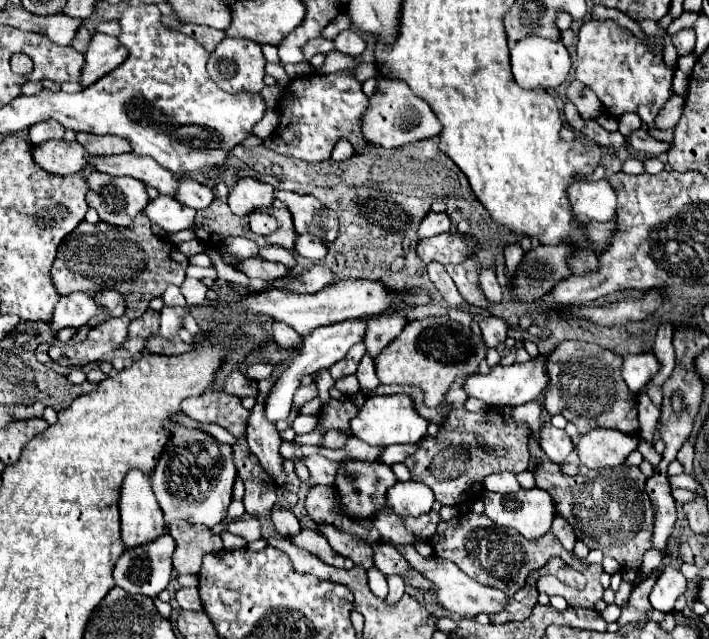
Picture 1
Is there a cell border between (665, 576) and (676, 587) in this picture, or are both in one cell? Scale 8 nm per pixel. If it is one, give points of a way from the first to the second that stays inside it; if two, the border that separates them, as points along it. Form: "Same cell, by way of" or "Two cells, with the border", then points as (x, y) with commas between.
Same cell, by way of (671, 580)

